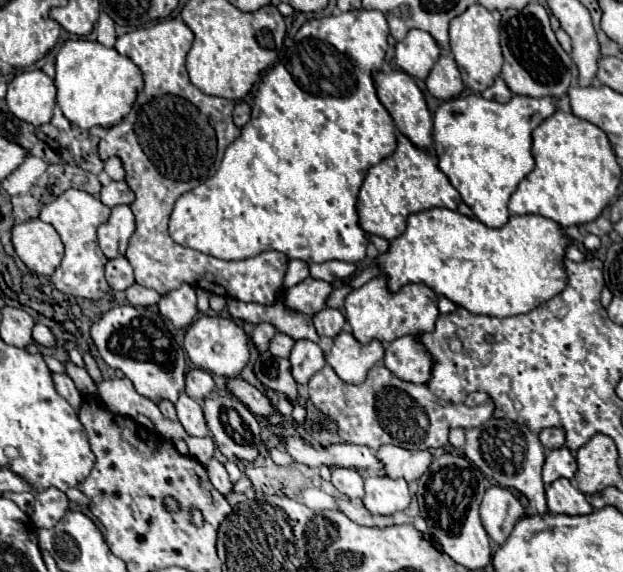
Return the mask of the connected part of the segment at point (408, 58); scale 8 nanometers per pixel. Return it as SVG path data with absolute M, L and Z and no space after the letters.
M420 29L408 31L406 39L396 45L396 63L398 67L416 79L426 79L430 69L440 57L440 47Z

